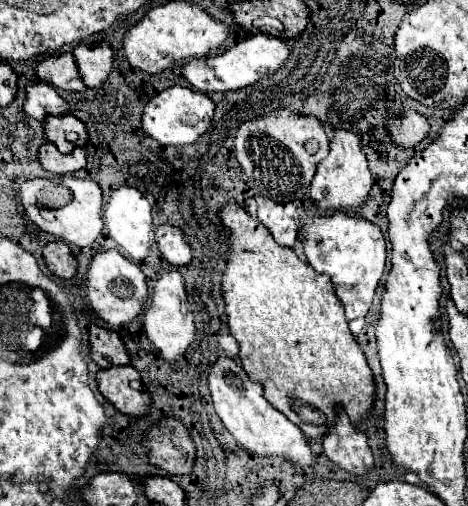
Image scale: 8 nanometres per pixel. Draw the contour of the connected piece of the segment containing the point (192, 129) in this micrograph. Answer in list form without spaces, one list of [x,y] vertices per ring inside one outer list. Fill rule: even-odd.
[[[168,87],[156,93],[146,105],[140,115],[142,131],[156,139],[160,145],[188,145],[194,143],[212,123],[214,115],[214,101],[208,99],[204,93],[194,91],[190,87]]]

